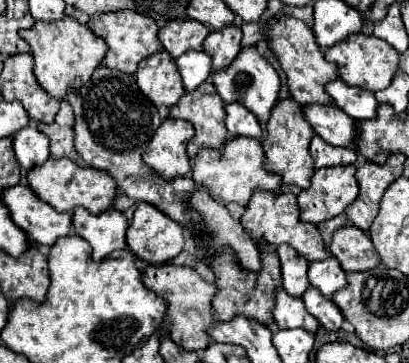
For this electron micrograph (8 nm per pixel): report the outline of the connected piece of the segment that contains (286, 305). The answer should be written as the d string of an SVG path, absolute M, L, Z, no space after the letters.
M283 289L277 291L277 303L275 303L273 317L279 329L305 329L309 333L317 333L321 327L315 321L315 317L307 313L307 309L303 307L303 301L287 295Z

